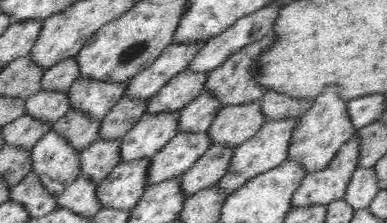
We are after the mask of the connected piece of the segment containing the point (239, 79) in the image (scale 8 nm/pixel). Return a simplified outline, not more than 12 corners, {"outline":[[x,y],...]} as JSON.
{"outline":[[270,32],[208,72],[203,90],[220,108],[260,101],[260,56],[278,38]]}

